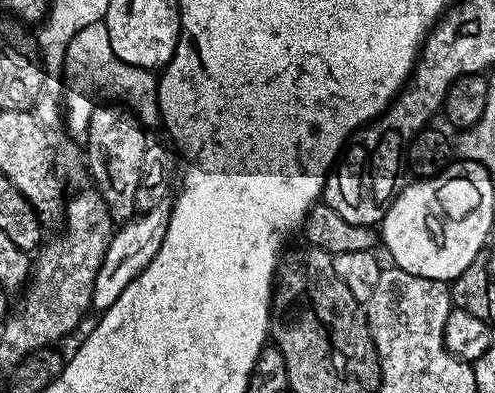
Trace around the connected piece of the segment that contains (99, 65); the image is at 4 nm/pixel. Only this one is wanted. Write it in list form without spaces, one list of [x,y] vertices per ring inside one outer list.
[[[106,23],[85,26],[69,42],[65,72],[75,79],[75,84],[83,92],[104,92],[104,97],[114,98],[118,103],[128,107],[144,125],[158,125],[159,115],[159,82],[154,71],[137,66],[129,66],[113,54],[113,46],[109,46],[109,34]]]

